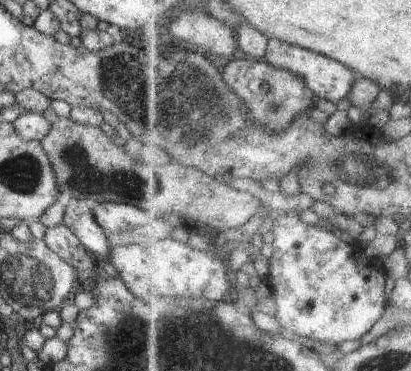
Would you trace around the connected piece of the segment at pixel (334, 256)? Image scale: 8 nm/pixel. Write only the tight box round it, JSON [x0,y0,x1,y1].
[270,213,390,343]

